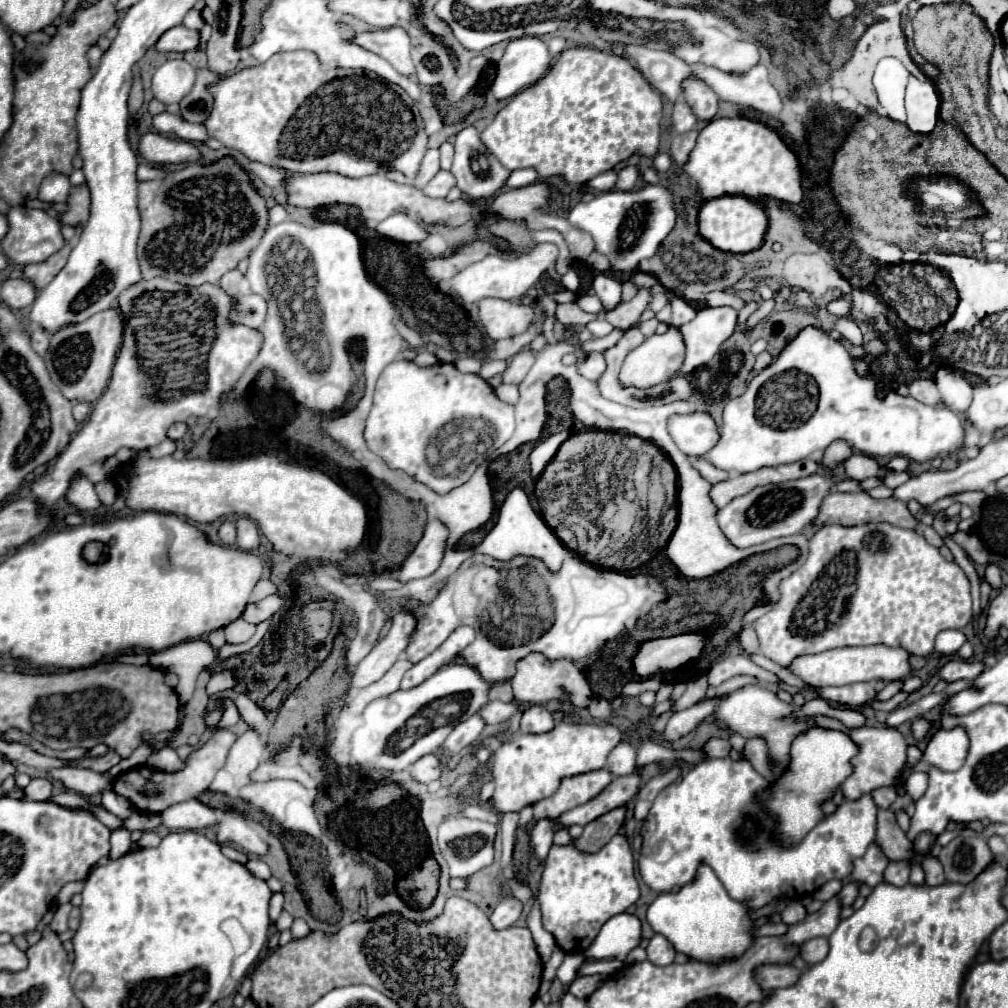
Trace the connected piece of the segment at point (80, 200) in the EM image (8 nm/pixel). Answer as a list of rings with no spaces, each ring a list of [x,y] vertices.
[[[71,187],[69,193],[69,211],[63,215],[63,223],[67,225],[85,225],[89,217],[89,191],[87,187]]]

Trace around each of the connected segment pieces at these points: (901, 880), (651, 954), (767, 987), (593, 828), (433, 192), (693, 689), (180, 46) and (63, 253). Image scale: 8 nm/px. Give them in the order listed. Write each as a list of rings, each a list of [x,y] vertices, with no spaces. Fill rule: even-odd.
[[[907,861],[889,863],[889,867],[885,869],[885,881],[895,887],[903,887],[909,883],[909,871],[911,871],[911,865]]]
[[[655,935],[651,941],[649,941],[649,947],[647,947],[647,959],[653,963],[653,965],[669,965],[673,963],[675,959],[675,949],[673,945],[663,937],[663,935]]]
[[[763,965],[755,971],[757,983],[765,993],[779,989],[779,987],[791,987],[801,977],[801,971],[793,965]]]
[[[617,807],[601,817],[597,817],[595,821],[587,823],[583,835],[579,839],[575,839],[575,847],[581,851],[587,851],[587,853],[601,849],[605,843],[609,843],[609,839],[615,833],[619,833],[621,825],[625,823],[625,813],[627,813],[627,807]]]
[[[439,171],[429,183],[427,183],[427,187],[423,189],[429,197],[445,197],[449,191],[451,191],[451,187],[455,187],[455,183],[457,183],[457,179],[453,179],[453,173],[451,171]]]
[[[705,675],[699,677],[699,679],[695,679],[695,681],[689,681],[685,695],[675,703],[673,711],[677,711],[677,709],[687,709],[687,707],[699,703],[699,701],[705,697],[705,691],[707,691],[707,679],[705,679]]]
[[[183,25],[179,27],[171,27],[169,31],[165,31],[165,35],[161,35],[161,39],[155,43],[155,49],[161,53],[169,53],[169,51],[191,51],[195,49],[199,43],[199,31],[191,31]]]
[[[67,241],[65,247],[57,253],[53,253],[49,259],[45,259],[45,263],[29,263],[23,269],[23,277],[27,281],[31,281],[37,289],[43,289],[67,263],[67,257],[71,253],[71,243]]]

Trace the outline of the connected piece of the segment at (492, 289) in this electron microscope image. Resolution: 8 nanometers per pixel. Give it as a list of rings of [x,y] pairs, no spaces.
[[[539,243],[537,247],[533,247],[531,251],[525,251],[521,257],[515,257],[515,259],[503,259],[499,255],[489,255],[483,261],[473,263],[471,267],[455,275],[449,281],[449,287],[455,289],[461,295],[461,299],[467,303],[479,303],[481,299],[487,299],[487,297],[499,297],[499,299],[523,297],[541,279],[541,275],[549,267],[555,265],[557,255],[559,255],[559,249],[553,243]]]

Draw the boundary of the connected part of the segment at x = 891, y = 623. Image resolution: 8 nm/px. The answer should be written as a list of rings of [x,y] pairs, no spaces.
[[[867,523],[867,525],[857,525],[857,527],[841,527],[841,525],[823,525],[809,541],[811,553],[807,563],[797,569],[791,577],[781,581],[781,601],[777,603],[777,607],[773,611],[769,611],[767,615],[763,615],[761,619],[755,621],[755,631],[761,643],[761,653],[769,659],[773,659],[775,663],[789,667],[789,663],[793,663],[793,659],[797,659],[797,655],[813,655],[813,653],[821,653],[827,649],[835,649],[835,647],[855,647],[855,645],[891,645],[891,647],[905,647],[907,651],[911,651],[913,655],[921,655],[927,657],[933,651],[935,645],[935,637],[945,631],[945,629],[963,629],[969,621],[971,621],[971,585],[969,579],[965,575],[965,571],[955,563],[955,561],[947,561],[937,547],[933,547],[931,543],[927,543],[921,535],[917,535],[915,531],[909,529],[899,529],[893,527],[889,523]]]

